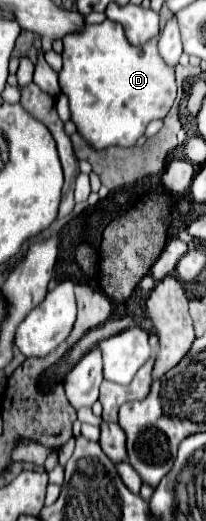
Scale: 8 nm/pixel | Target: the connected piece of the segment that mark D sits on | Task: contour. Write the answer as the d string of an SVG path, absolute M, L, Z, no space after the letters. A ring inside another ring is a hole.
M105 19L103 23L85 25L77 33L67 33L63 37L63 69L59 71L61 93L69 99L71 121L75 123L79 135L95 149L103 151L111 145L133 147L137 139L145 133L145 127L159 117L165 117L175 101L175 71L167 69L157 53L157 39L149 41L141 49L133 49L125 39L123 27L115 21Z

